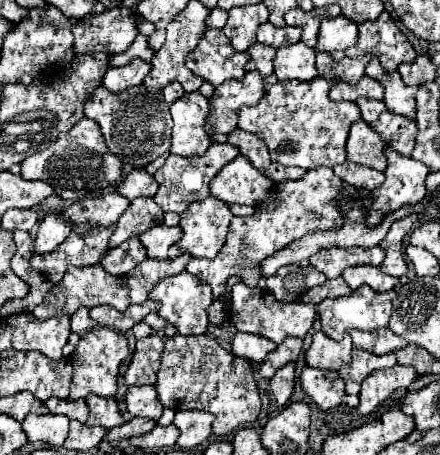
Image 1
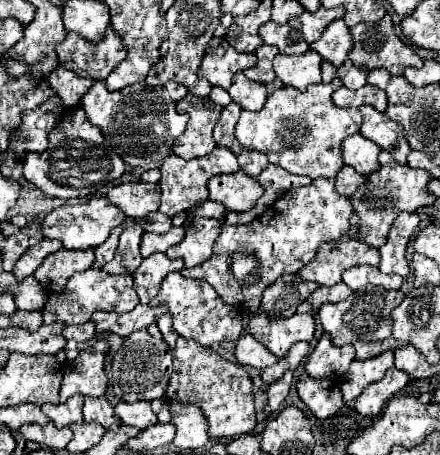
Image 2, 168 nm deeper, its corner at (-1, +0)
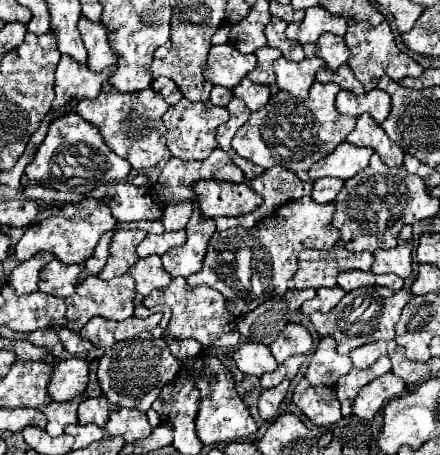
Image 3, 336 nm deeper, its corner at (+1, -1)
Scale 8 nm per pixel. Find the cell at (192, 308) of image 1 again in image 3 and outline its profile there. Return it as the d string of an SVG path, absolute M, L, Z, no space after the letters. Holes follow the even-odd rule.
M177 277L173 279L167 287L153 291L145 301L145 307L155 307L155 305L167 305L171 309L171 321L167 327L167 333L173 339L197 339L205 347L225 347L233 349L239 343L239 333L237 333L237 319L225 309L225 299L221 293L209 287L189 287L185 279Z

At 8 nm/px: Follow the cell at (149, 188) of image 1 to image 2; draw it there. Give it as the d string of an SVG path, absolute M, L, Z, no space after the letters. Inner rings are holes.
M141 180L113 186L107 192L111 204L121 208L129 218L143 218L149 212L155 212L159 208L159 196L159 184L147 184Z

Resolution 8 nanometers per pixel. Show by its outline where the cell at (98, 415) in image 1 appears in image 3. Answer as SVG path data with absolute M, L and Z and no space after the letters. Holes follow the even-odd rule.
M101 395L101 397L89 397L87 401L83 401L77 409L77 419L79 425L87 425L87 423L95 423L101 429L107 425L109 421L109 413L111 413L113 405Z

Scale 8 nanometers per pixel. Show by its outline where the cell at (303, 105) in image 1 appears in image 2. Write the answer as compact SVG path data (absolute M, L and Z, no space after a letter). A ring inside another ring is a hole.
M341 80L329 84L313 84L305 92L283 86L275 90L265 106L257 112L243 110L235 128L241 146L265 152L271 164L279 164L287 172L305 174L309 178L335 178L343 168L343 138L359 132L361 112L357 108L339 108L333 104L331 94L341 86Z

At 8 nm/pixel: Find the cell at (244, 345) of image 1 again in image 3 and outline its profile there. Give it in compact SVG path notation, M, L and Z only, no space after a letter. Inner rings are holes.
M261 343L239 345L237 351L233 353L233 359L239 371L247 375L255 375L255 377L261 377L263 373L277 369L277 361L273 361L269 347Z

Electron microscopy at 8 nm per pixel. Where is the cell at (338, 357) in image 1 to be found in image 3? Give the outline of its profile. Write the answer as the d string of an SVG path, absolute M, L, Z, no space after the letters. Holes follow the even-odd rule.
M325 337L319 341L311 363L305 371L305 377L311 385L335 385L343 375L353 367L349 355L339 355L335 351L333 337Z

